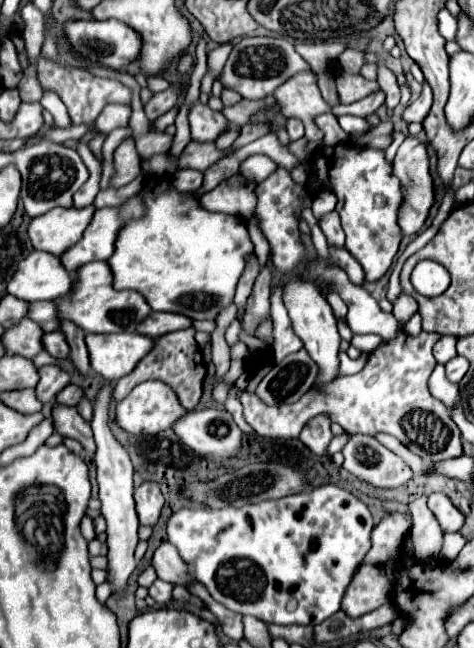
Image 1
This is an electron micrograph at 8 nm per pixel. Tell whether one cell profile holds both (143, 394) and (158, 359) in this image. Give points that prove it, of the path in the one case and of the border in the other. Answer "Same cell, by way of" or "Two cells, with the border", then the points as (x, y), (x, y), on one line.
Two cells, with the border (116, 402), (122, 402), (135, 386), (149, 380), (160, 380), (171, 385), (173, 390), (176, 390), (179, 400), (188, 411)

